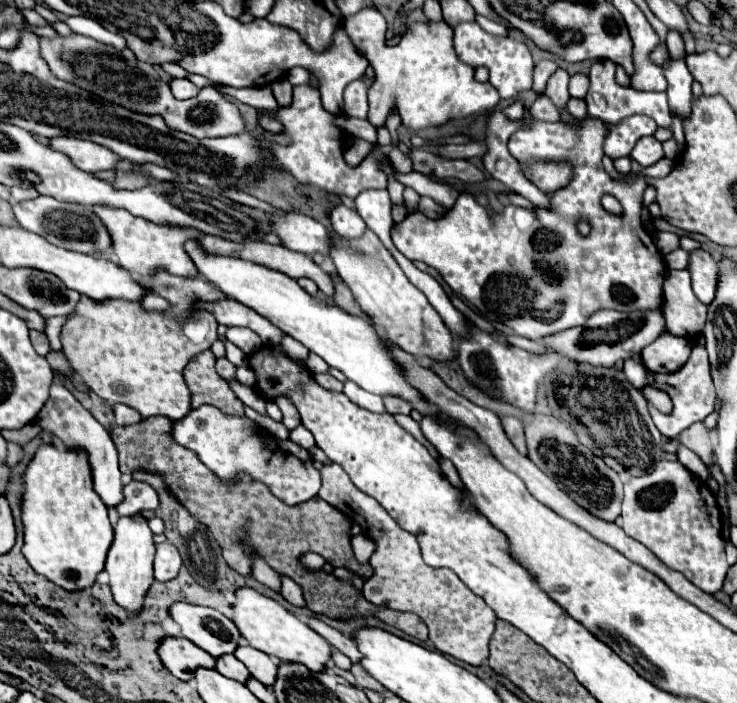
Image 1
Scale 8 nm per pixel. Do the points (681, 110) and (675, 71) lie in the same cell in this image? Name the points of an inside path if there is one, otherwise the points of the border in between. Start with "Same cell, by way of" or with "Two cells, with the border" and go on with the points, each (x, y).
Same cell, by way of (679, 91)

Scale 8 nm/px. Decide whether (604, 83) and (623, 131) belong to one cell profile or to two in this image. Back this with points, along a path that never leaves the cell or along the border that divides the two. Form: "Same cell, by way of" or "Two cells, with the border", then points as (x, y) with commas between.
Two cells, with the border (606, 124), (618, 123), (633, 115), (644, 115), (652, 118), (660, 126)

